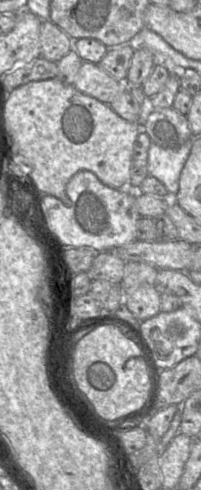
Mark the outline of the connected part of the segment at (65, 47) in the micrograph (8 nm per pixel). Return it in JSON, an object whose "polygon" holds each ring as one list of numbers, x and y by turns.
{"polygon":[[50,20,42,21,40,27,41,57,57,63,72,50,72,40]]}

